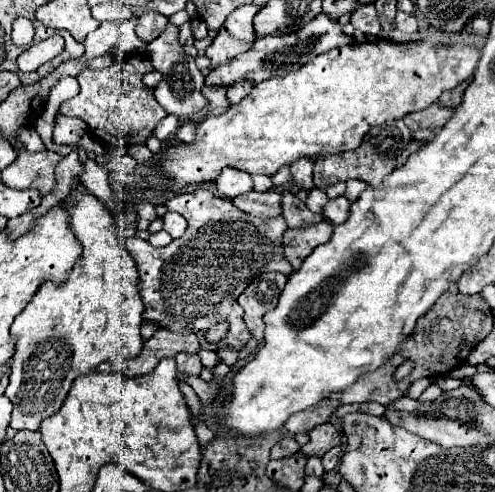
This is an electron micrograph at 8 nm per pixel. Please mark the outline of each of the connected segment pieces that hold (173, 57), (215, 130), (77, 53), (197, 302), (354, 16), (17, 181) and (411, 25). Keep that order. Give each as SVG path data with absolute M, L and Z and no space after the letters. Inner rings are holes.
M169 23L165 27L163 35L157 37L151 45L147 45L147 53L149 53L149 59L151 59L153 67L155 67L155 71L161 71L161 75L163 75L161 83L155 87L155 99L159 101L159 105L167 113L173 113L181 121L185 121L191 113L197 113L207 105L207 99L201 95L201 87L203 87L205 77L197 69L195 59L185 57L183 45L179 43L179 27Z
M389 41L379 43L357 43L343 45L329 53L321 53L305 63L301 69L285 75L273 77L265 83L259 83L251 89L251 93L235 107L229 107L219 117L207 117L197 125L193 143L171 143L165 147L159 165L163 175L171 181L167 185L169 191L181 191L187 185L201 185L215 181L221 169L233 167L245 171L249 175L275 175L283 165L291 165L299 157L307 157L315 161L317 157L343 153L349 149L357 149L363 137L371 127L381 125L385 121L403 119L413 111L421 111L433 105L443 91L457 87L461 81L473 75L479 61L479 51L473 45L435 45L429 41L417 41L411 45L399 45Z
M65 39L65 49L61 51L61 63L69 61L69 59L79 59L83 55L83 45L71 39Z
M207 189L175 195L165 205L169 211L177 211L187 219L183 237L173 239L159 249L139 237L129 237L125 241L125 251L133 255L139 269L137 289L145 305L143 319L173 333L195 333L201 341L211 325L227 321L229 333L221 347L241 351L251 335L243 327L243 309L237 303L237 297L253 279L267 271L291 273L281 241L287 229L285 219L251 217L239 211L229 199L215 197Z
M361 5L359 9L355 9L349 17L349 23L363 31L363 35L379 35L381 33L381 25L377 21L377 13L373 5Z
M51 151L21 153L17 159L1 171L1 181L13 189L37 189L41 195L55 187L55 167L61 161Z
M397 13L397 17L395 17L395 21L397 21L397 29L401 31L401 33L415 33L417 29L419 29L419 23L417 23L417 17L415 15L409 15L409 13Z

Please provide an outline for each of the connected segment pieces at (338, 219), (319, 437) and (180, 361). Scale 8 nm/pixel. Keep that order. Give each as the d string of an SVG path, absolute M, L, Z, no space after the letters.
M347 197L331 199L331 201L325 205L323 215L325 215L327 221L339 225L339 223L343 223L343 221L349 217L349 205L351 205L351 203L347 201Z
M325 423L325 425L319 425L313 431L309 431L309 443L301 447L301 455L305 455L305 457L313 457L313 455L321 457L323 453L337 447L339 443L341 443L339 431L331 423Z
M179 353L175 357L175 363L177 363L177 371L185 375L199 375L203 367L197 355L187 355L187 353Z

